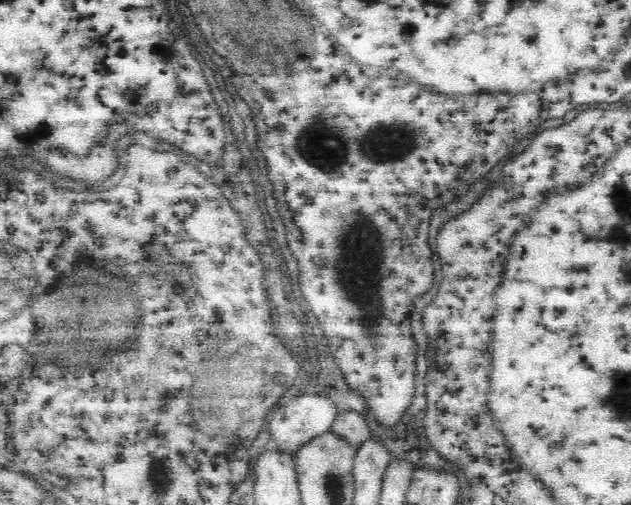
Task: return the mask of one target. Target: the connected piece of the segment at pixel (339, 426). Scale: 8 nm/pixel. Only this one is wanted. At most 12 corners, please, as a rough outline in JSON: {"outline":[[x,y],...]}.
{"outline":[[338,412],[331,430],[354,455],[371,438],[367,416]]}

